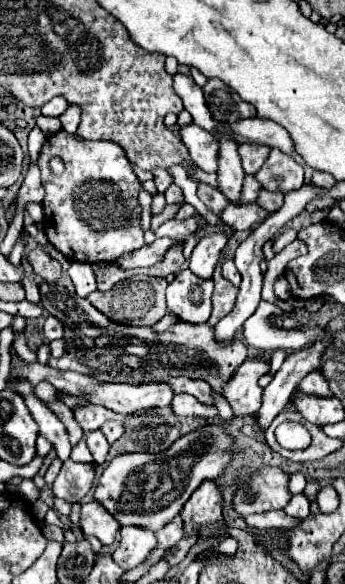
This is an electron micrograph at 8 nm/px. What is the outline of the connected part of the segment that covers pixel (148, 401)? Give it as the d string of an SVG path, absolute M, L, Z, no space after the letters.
M103 383L103 387L95 387L95 395L91 395L91 403L103 405L115 413L133 413L137 409L165 407L173 399L173 391L167 385L129 385L129 383Z

